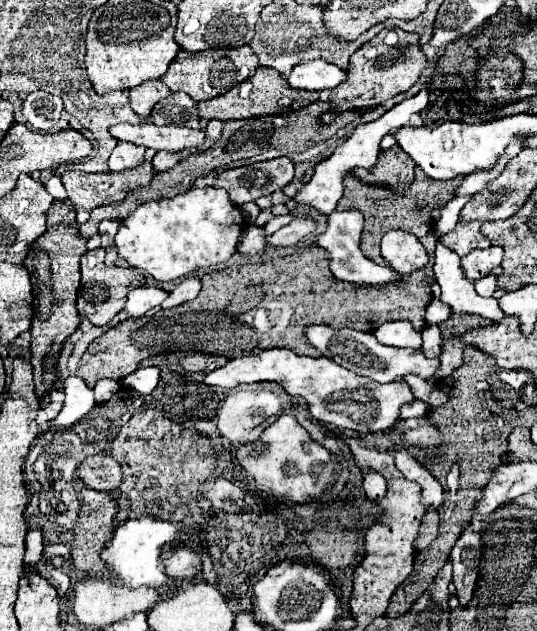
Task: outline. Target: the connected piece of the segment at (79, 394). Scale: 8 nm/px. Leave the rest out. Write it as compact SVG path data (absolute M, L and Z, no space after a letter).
M67 377L63 381L65 403L61 413L49 423L51 427L69 427L75 425L83 415L95 407L93 389L81 377Z

